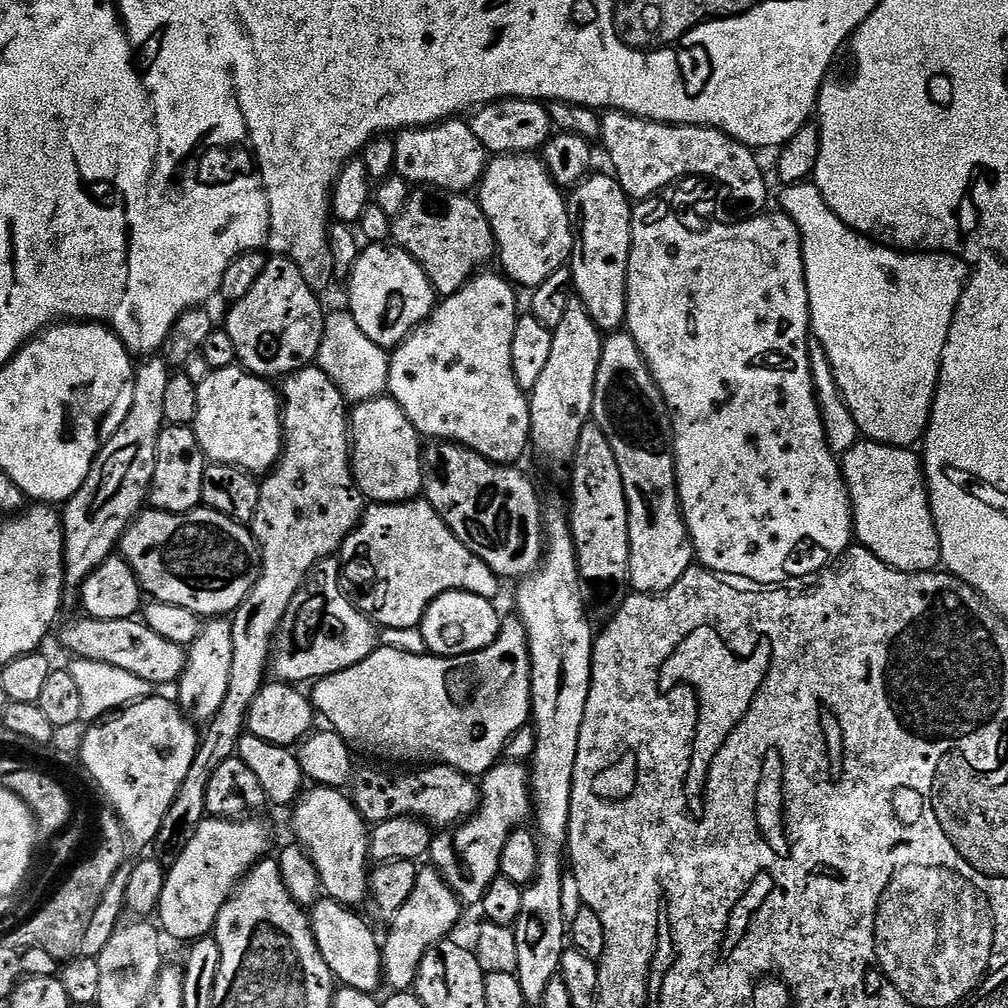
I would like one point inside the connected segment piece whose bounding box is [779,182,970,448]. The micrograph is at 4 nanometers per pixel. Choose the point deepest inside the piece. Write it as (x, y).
(883, 316)

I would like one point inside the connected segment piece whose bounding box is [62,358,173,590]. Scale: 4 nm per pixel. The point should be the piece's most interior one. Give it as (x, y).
(120, 482)

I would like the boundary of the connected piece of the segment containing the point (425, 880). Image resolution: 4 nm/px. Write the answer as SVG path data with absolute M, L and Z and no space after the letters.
M421 867L416 874L414 890L410 898L406 898L402 910L391 917L388 937L383 937L384 984L392 992L406 992L415 985L418 966L422 958L435 944L453 935L452 931L460 924L460 908L462 901L454 889L442 878L437 868Z

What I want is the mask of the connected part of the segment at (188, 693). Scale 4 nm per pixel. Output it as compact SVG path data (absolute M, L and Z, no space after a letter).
M212 618L201 627L200 636L187 649L186 655L188 661L184 667L184 673L178 681L180 688L180 697L178 703L180 711L188 717L189 720L197 725L207 725L208 721L218 714L222 701L226 699L226 686L230 686L230 662L234 662L234 638L232 637L232 622L228 618Z

